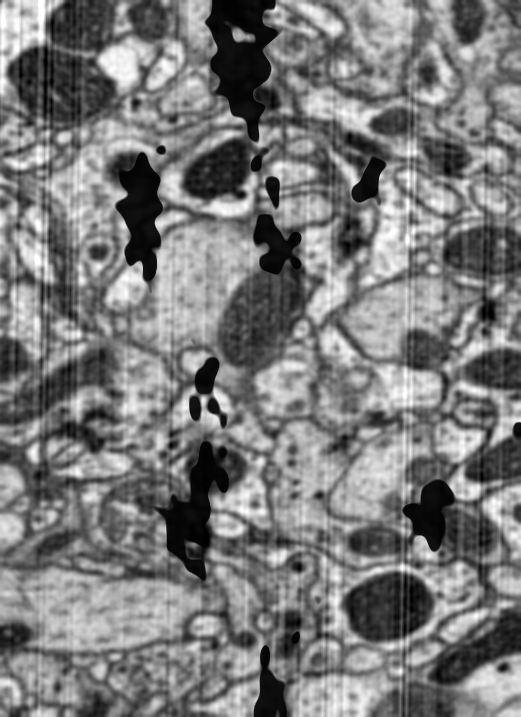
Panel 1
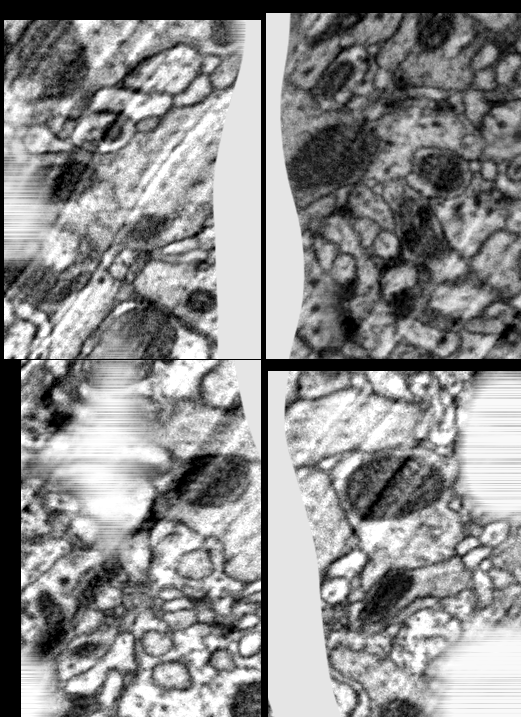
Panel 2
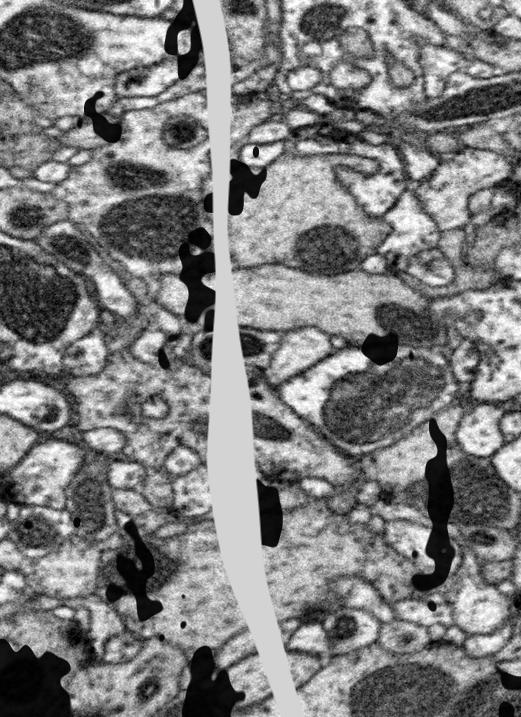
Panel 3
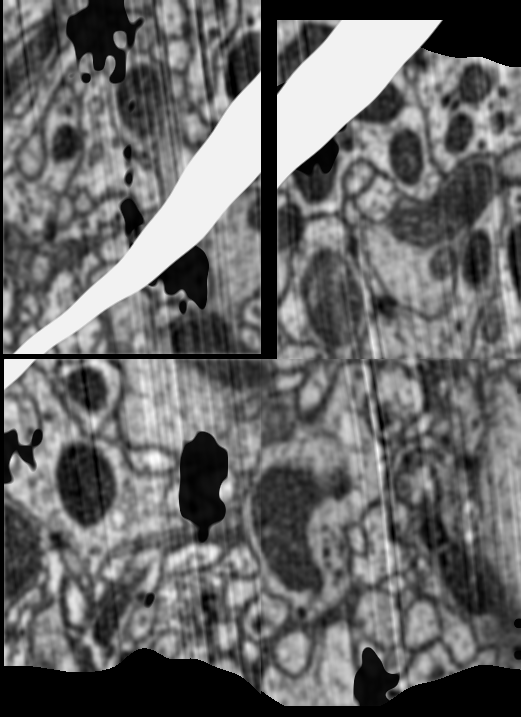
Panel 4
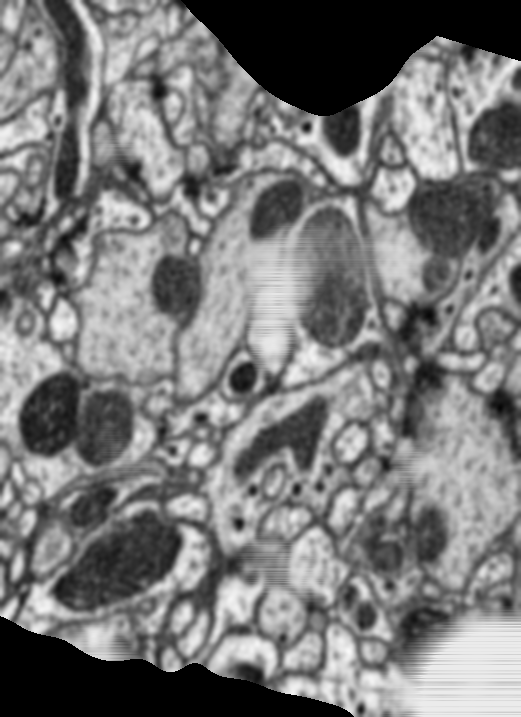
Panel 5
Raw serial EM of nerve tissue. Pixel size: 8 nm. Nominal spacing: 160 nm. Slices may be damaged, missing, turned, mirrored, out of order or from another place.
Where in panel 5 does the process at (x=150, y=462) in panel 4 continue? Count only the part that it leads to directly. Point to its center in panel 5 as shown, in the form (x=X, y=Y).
(x=176, y=419)

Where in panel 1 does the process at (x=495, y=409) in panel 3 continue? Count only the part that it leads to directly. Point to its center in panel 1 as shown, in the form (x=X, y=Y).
(x=453, y=443)

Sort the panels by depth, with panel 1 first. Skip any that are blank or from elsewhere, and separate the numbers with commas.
1, 4, 5, 3, 2

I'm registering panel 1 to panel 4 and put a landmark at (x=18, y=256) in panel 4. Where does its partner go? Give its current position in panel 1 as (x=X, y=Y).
(x=347, y=117)

